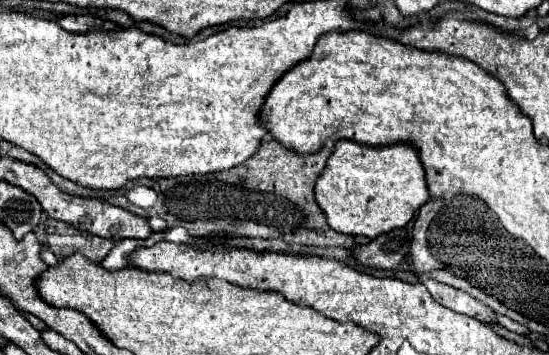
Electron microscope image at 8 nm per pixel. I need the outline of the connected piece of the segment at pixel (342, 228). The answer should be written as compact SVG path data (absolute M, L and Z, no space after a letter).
M338 141L334 145L332 155L328 157L324 173L318 175L316 179L314 197L320 209L324 211L328 225L334 231L374 239L382 233L388 233L390 229L404 227L420 209L420 205L428 201L428 187L426 187L422 163L418 159L418 151L412 145L400 143L390 147L364 147L354 141Z

